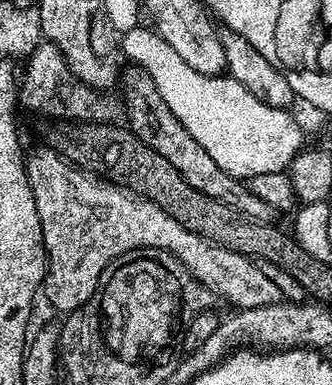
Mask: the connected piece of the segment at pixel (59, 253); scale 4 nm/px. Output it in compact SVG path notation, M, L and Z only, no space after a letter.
M43 143L37 145L33 153L27 154L26 168L30 191L34 195L34 207L38 207L38 219L42 223L44 250L48 256L48 270L44 272L42 293L43 296L48 296L48 301L54 308L61 309L61 314L73 313L75 309L85 305L100 285L100 276L104 274L108 264L122 255L133 253L135 249L167 249L184 264L197 282L200 281L199 284L209 294L216 296L217 293L222 300L236 305L232 307L237 310L275 305L281 300L279 287L267 278L265 270L253 258L202 240L198 234L182 227L178 219L166 215L166 211L162 211L162 207L154 202L130 193L86 169L76 168L72 162Z

